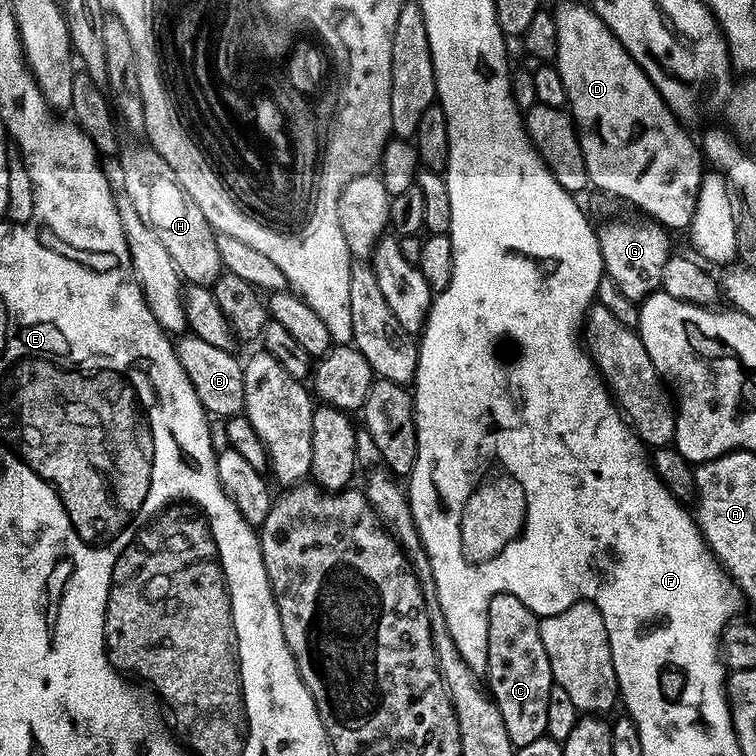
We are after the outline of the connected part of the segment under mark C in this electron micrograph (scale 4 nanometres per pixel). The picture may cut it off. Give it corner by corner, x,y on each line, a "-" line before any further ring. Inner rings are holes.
500,592
490,598
486,687
502,714
506,734
510,734
510,742
517,749
538,742
547,733
547,707
554,681
546,646
542,646
540,622
541,617
533,614
528,602
519,600
515,592

